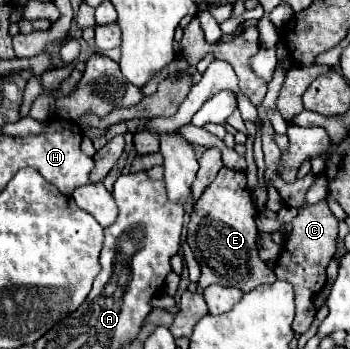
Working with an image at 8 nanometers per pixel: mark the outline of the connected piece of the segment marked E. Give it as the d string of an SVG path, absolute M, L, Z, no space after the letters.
M221 168L217 178L205 188L201 198L193 206L193 214L187 226L187 244L191 246L197 262L201 264L199 286L207 288L209 284L239 286L249 292L261 284L275 282L273 270L257 254L257 236L255 226L257 206L253 202L251 190L243 172L233 172L231 168Z

